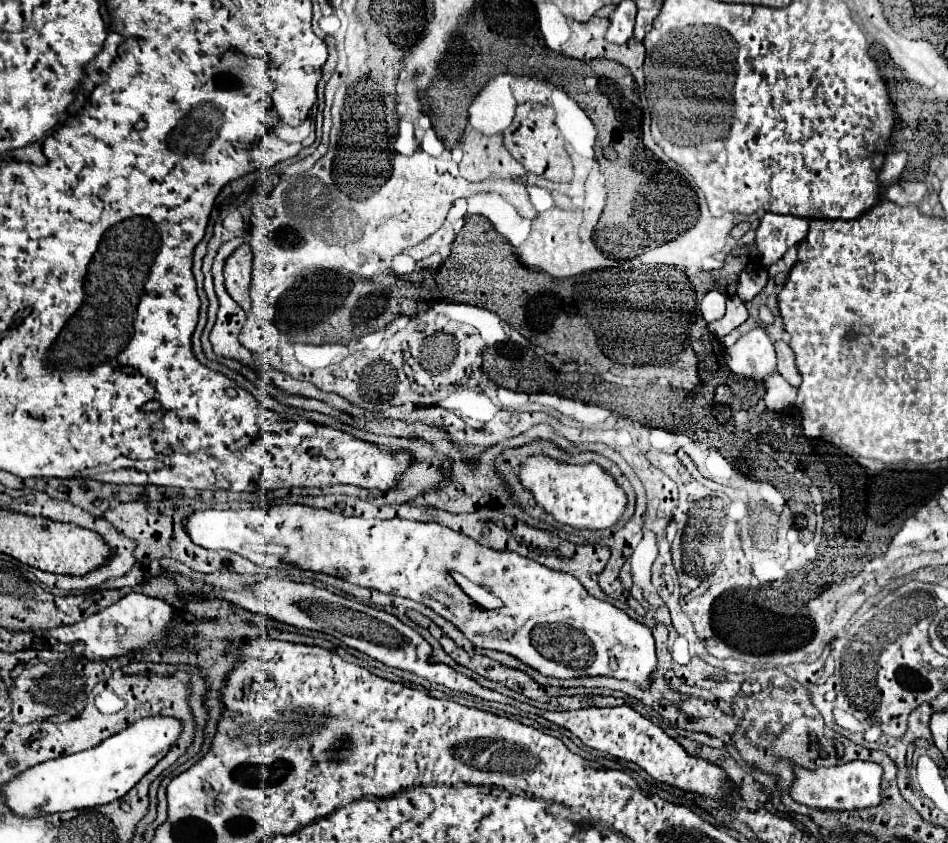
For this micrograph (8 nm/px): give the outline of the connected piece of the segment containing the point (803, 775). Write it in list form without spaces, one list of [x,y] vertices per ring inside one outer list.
[[[851,761],[837,767],[819,767],[815,771],[805,771],[803,767],[793,767],[797,779],[791,787],[791,797],[797,803],[817,807],[817,809],[833,809],[833,811],[853,811],[877,805],[877,797],[881,797],[881,765],[873,761]]]

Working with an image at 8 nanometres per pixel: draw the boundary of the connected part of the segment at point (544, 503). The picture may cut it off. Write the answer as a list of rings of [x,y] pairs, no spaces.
[[[531,455],[519,465],[521,485],[535,497],[535,503],[543,507],[557,523],[569,525],[573,529],[593,529],[603,531],[617,525],[627,509],[627,495],[611,473],[607,473],[597,463],[573,465],[549,455]]]

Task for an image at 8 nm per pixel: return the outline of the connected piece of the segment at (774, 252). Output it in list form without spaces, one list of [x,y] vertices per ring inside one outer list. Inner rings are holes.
[[[765,213],[757,227],[755,245],[759,255],[763,255],[763,265],[769,267],[779,261],[785,251],[797,245],[807,235],[809,220],[793,215]]]

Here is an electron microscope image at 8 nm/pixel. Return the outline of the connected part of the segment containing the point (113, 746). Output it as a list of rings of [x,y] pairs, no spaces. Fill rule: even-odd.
[[[143,717],[89,751],[51,759],[27,769],[23,775],[5,785],[3,793],[7,797],[7,805],[17,815],[37,817],[57,811],[97,807],[121,799],[167,755],[167,751],[179,741],[181,731],[183,723],[175,717]]]

